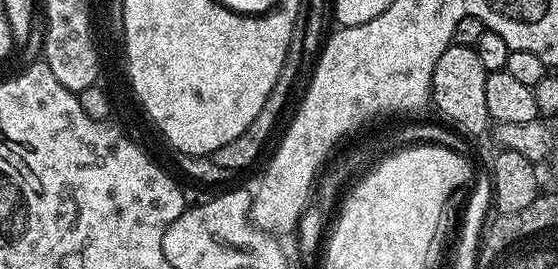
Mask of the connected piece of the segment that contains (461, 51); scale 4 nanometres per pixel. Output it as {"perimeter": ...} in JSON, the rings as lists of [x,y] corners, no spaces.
{"perimeter":[[[467,44],[448,45],[446,50],[434,62],[432,71],[432,83],[430,85],[430,100],[441,117],[454,122],[455,128],[462,126],[466,132],[478,134],[489,123],[488,111],[486,110],[486,78],[488,71],[478,59],[475,47]]]}

